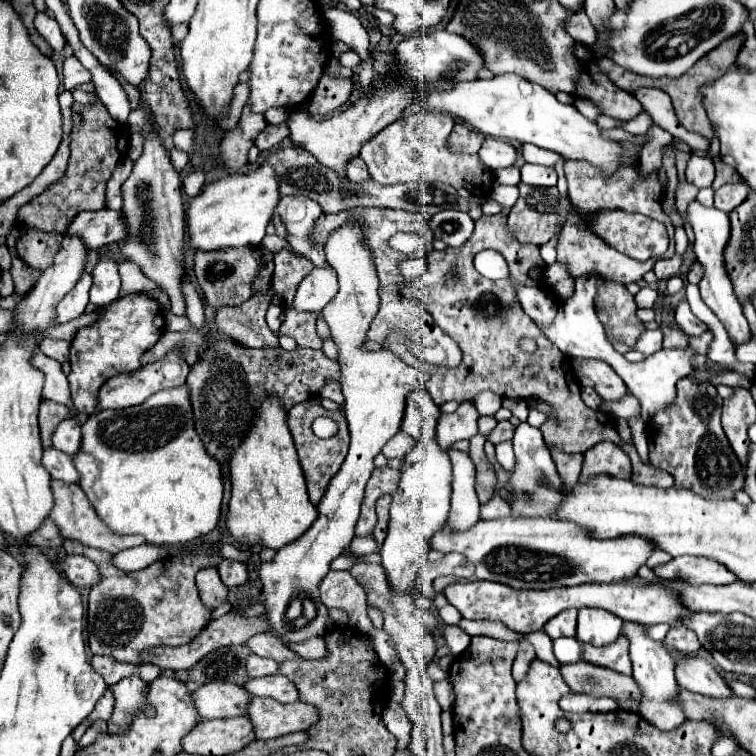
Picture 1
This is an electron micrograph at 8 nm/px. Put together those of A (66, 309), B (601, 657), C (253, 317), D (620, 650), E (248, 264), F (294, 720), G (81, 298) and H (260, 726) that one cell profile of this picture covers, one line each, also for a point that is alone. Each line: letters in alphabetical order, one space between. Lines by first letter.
A G
B D
C
E
F H

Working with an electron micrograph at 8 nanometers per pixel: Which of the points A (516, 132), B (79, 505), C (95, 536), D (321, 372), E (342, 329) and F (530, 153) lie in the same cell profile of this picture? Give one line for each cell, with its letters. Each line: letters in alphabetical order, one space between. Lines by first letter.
A
B C
D
E
F

